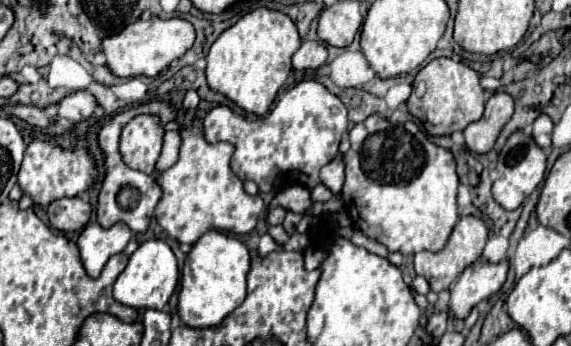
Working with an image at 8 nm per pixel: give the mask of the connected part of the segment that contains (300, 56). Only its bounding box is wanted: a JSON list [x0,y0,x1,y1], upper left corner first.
[292,41,326,69]

